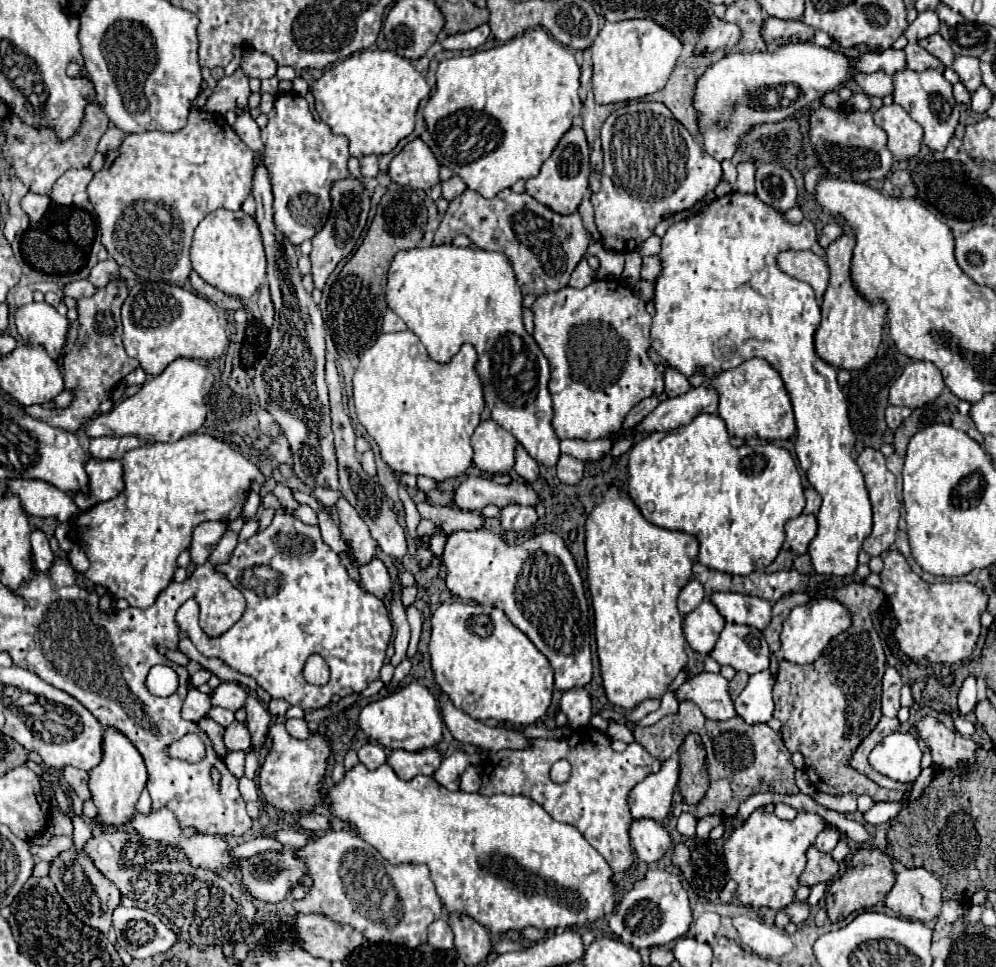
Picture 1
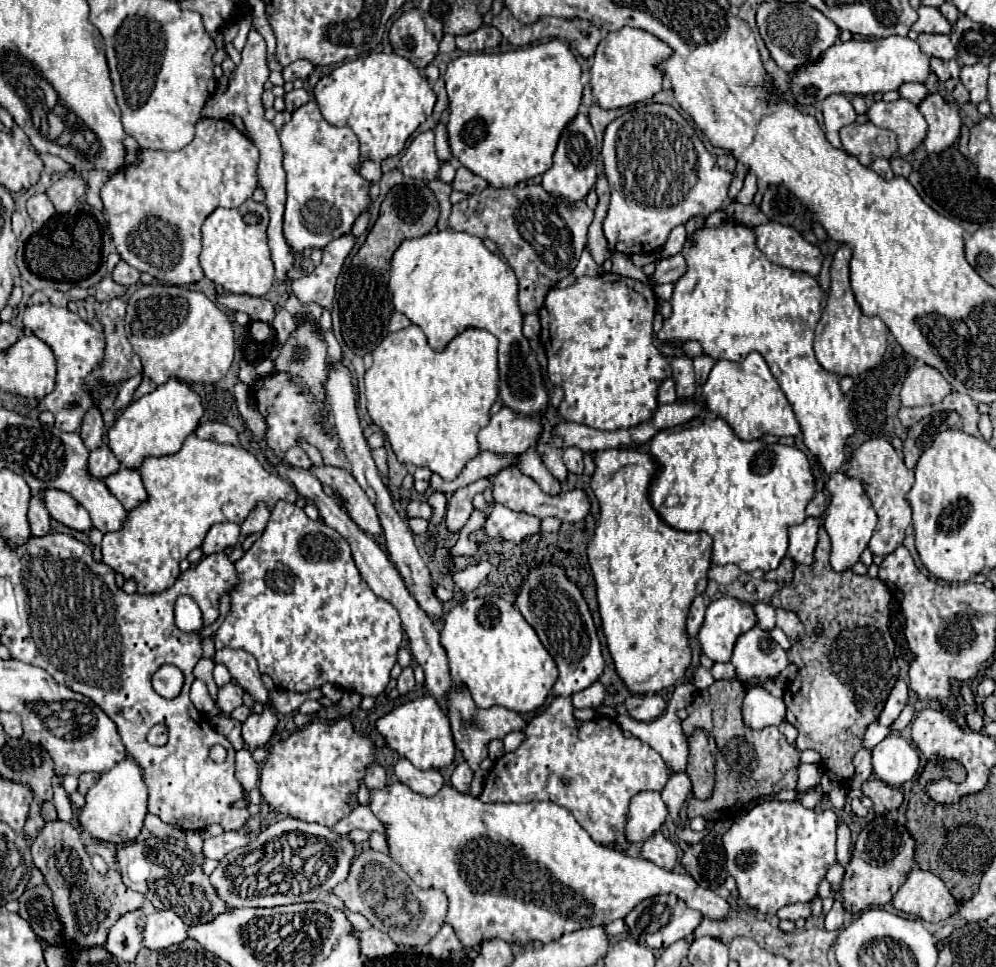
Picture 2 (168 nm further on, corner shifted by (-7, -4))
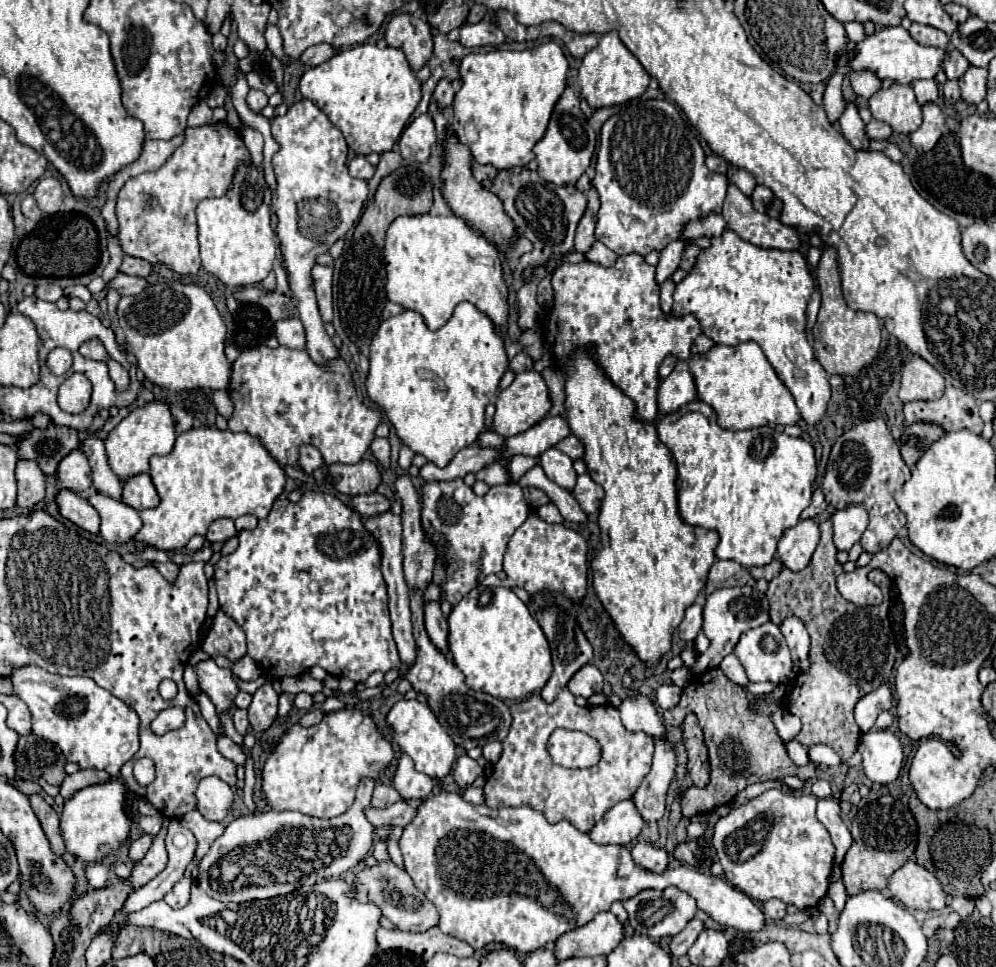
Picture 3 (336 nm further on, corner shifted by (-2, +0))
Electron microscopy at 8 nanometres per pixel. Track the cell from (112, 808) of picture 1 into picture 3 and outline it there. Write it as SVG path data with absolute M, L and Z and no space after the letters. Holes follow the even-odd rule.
M112 778L108 784L88 786L76 792L72 798L68 798L60 814L60 834L64 838L66 852L88 864L114 854L130 832L132 820L128 816L128 810L124 810L126 800L128 790L118 778Z

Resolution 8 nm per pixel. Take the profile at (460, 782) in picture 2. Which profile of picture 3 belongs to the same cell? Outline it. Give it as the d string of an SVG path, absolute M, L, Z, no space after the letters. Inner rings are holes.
M462 754L454 764L454 780L460 788L468 788L484 770L468 754Z

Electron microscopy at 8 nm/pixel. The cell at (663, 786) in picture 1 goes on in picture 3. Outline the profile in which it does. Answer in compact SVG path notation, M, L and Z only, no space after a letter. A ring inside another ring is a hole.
M622 800L616 806L612 806L602 816L602 820L598 820L592 826L588 836L596 844L620 844L620 846L624 846L640 834L642 826L644 826L644 822L642 822L642 816L634 810L634 802Z

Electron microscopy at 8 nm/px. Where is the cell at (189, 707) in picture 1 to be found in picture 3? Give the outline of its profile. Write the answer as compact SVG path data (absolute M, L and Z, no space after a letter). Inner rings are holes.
M192 666L184 668L184 684L186 684L186 688L188 688L190 694L198 692L198 676L196 676L196 670Z

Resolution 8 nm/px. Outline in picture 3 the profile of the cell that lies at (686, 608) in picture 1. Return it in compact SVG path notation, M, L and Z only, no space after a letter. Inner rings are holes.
M692 604L688 610L686 610L686 616L684 620L680 622L680 626L676 628L678 636L684 640L684 642L692 642L698 632L702 628L702 606L700 604Z

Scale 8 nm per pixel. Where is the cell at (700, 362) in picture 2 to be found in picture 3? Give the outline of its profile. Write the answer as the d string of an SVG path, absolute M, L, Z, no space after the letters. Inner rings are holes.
M700 334L696 340L694 340L694 344L692 344L692 354L704 354L704 352L708 352L710 348L712 348L712 340L706 336L706 334Z

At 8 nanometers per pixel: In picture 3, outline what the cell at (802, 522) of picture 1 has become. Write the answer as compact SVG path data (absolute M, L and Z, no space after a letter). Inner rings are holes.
M814 520L798 522L794 528L786 530L778 542L780 562L794 572L804 570L814 554L818 538L820 538L820 532Z

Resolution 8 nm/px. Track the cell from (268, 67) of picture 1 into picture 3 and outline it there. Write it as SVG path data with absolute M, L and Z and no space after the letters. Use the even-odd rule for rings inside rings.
M324 42L324 44L310 46L310 48L300 56L300 60L302 60L304 64L308 64L308 66L318 66L318 64L330 60L336 52L338 52L338 50L336 50L334 46L330 46L330 44Z

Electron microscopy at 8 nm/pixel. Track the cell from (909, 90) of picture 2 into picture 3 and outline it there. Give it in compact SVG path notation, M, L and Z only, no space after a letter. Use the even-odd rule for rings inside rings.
M914 80L912 88L914 88L916 98L918 98L920 104L938 100L938 84L936 84L936 80Z

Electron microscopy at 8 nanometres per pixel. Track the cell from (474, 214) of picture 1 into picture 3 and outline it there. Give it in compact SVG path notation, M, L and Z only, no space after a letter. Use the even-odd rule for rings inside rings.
M522 168L514 174L512 170L502 170L490 188L504 204L506 214L514 220L520 236L534 242L534 250L524 254L514 270L516 278L522 278L524 268L536 268L550 260L554 252L570 252L574 246L574 230L586 210L586 196L574 186L554 186L544 182L538 172Z

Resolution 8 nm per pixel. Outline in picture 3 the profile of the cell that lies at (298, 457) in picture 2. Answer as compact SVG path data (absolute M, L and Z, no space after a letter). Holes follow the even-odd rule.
M306 444L306 446L300 448L300 458L298 458L298 462L300 462L300 466L302 466L308 474L312 474L314 470L318 470L318 468L324 464L324 458L322 458L322 454L320 454L318 448Z

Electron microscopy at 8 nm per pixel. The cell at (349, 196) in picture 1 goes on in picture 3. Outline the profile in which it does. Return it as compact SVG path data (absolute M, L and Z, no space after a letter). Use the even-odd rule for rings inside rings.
M314 266L312 270L314 278L314 288L316 288L316 298L318 298L318 308L322 314L324 322L332 322L332 268L326 266Z

